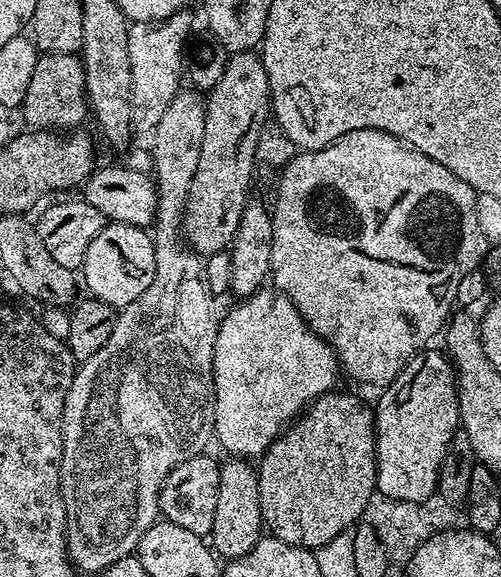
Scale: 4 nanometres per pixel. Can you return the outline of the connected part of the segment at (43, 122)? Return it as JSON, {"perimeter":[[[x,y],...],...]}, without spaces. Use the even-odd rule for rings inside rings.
{"perimeter":[[[76,54],[41,55],[34,66],[30,86],[22,105],[24,120],[32,130],[76,130],[89,115],[88,97],[84,90],[84,62]]]}

